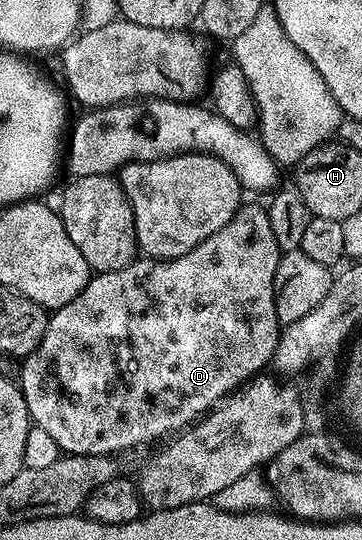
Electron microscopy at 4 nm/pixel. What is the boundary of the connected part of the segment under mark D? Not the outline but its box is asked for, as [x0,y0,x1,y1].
[17,203,281,457]

